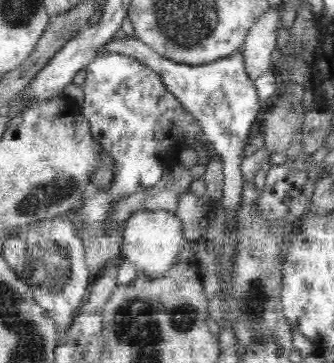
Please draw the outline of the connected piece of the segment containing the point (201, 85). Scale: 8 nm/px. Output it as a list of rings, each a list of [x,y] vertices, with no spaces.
[[[122,38],[112,40],[103,47],[98,55],[123,54],[138,59],[142,64],[151,68],[164,83],[166,90],[175,96],[179,103],[199,123],[204,140],[214,147],[223,162],[223,197],[225,220],[232,220],[240,208],[242,190],[244,189],[244,175],[242,172],[242,158],[244,158],[245,144],[250,140],[252,126],[258,118],[258,112],[264,110],[260,102],[254,79],[246,73],[244,53],[241,47],[234,55],[215,60],[214,63],[192,66],[177,63],[161,54],[136,38]]]

